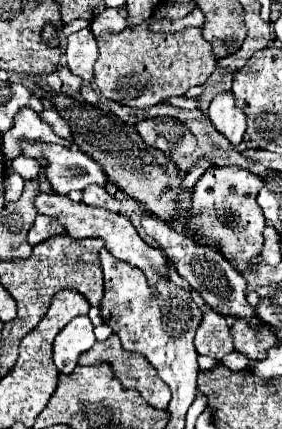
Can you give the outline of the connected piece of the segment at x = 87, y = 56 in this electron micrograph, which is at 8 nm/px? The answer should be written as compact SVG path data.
M85 27L85 29L77 31L77 33L71 33L67 37L67 49L65 49L67 67L71 69L73 75L79 75L83 79L81 95L91 105L97 105L97 95L91 89L91 83L93 83L93 65L95 65L97 53L99 53L97 39L93 37L93 31L89 27Z

